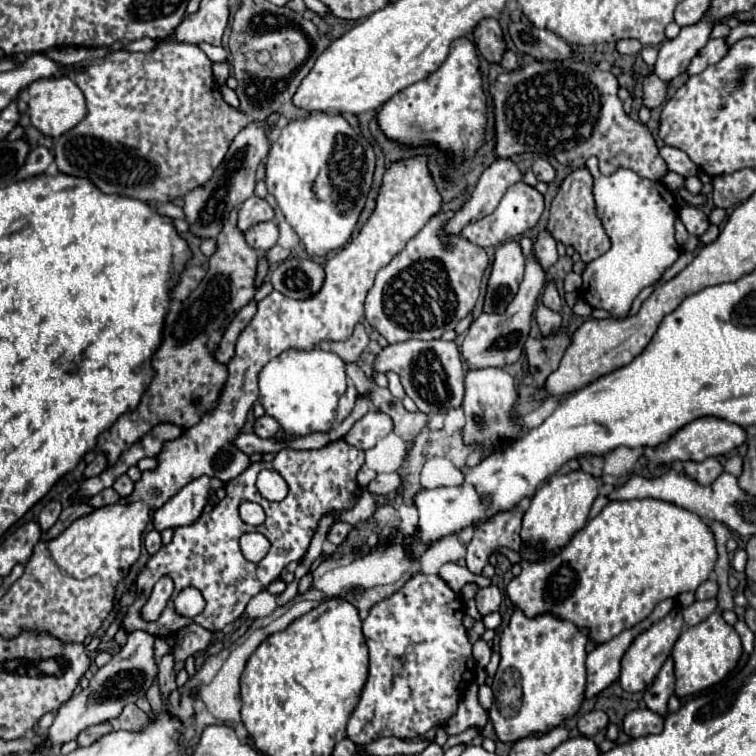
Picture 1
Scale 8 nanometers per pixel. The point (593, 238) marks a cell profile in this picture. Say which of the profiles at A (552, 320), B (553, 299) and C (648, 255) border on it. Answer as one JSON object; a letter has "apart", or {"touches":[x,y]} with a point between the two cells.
{"A":"apart","B":"apart","C":{"touches":[598,216]}}

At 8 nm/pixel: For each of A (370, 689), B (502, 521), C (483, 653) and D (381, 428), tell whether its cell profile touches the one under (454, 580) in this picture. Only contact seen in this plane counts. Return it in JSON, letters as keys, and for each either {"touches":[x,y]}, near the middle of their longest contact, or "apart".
{"A":{"touches":[448,584]},"B":{"touches":[470,570]},"C":"apart","D":"apart"}

